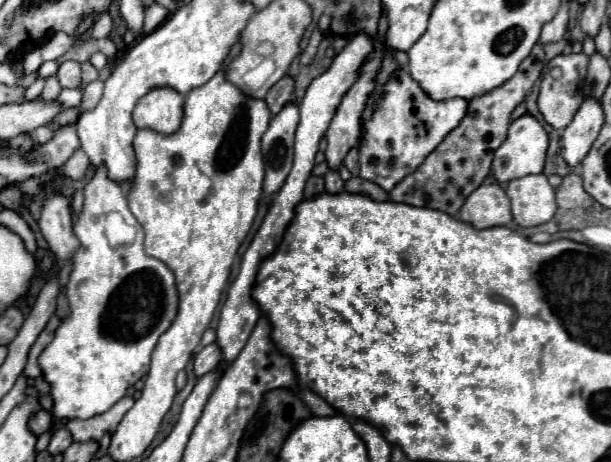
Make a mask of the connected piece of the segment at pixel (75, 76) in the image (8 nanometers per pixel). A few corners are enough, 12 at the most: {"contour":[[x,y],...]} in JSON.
{"contour":[[64,61],[56,73],[62,87],[80,87],[80,63]]}

